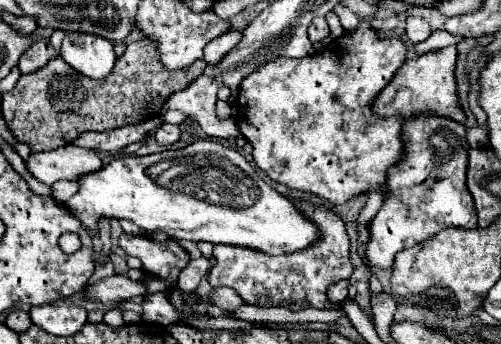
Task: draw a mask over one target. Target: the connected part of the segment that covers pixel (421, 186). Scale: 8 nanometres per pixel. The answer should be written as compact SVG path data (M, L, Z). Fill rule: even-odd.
M417 116L415 120L407 120L403 124L403 156L399 162L395 162L387 172L387 190L385 190L385 202L375 214L375 218L369 222L367 232L369 240L365 242L365 260L373 270L385 270L391 268L395 262L395 256L411 248L415 244L425 242L429 236L437 234L443 228L449 226L461 226L461 228L477 228L475 218L475 206L473 198L465 186L465 170L467 170L467 150L469 144L465 140L465 126L447 118L435 118L435 116Z

